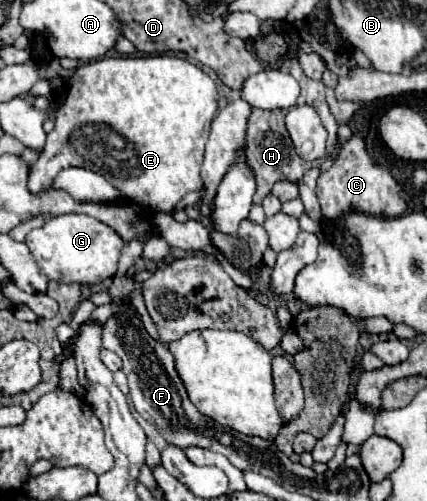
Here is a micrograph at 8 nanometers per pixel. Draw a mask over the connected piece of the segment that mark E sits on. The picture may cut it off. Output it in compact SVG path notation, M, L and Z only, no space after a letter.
M105 56L83 64L71 78L69 94L58 108L55 128L47 134L47 144L29 172L27 188L37 194L51 186L59 170L79 166L101 174L123 198L153 210L171 212L187 194L201 190L201 164L209 138L211 120L217 112L217 86L201 68L177 56Z

